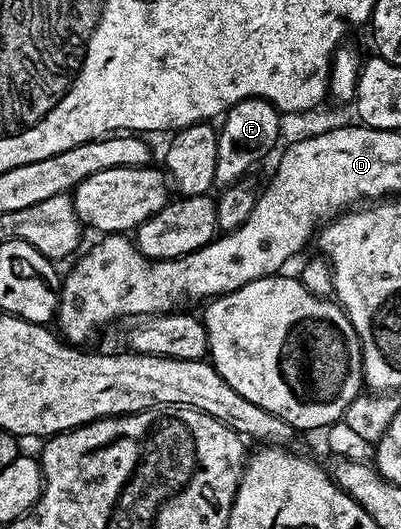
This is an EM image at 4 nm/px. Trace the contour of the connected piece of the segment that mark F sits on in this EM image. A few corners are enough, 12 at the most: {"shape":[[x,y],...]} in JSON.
{"shape":[[263,98],[224,113],[214,189],[242,179],[281,136]]}

